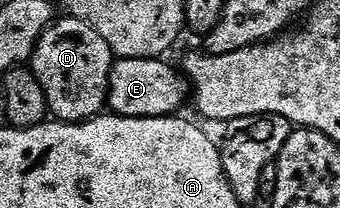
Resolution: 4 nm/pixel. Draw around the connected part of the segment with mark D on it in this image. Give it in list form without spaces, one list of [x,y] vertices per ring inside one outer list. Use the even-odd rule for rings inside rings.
[[[71,17],[57,18],[38,41],[30,69],[46,93],[49,112],[62,123],[83,123],[108,107],[108,86],[114,56],[110,45],[89,23]]]

